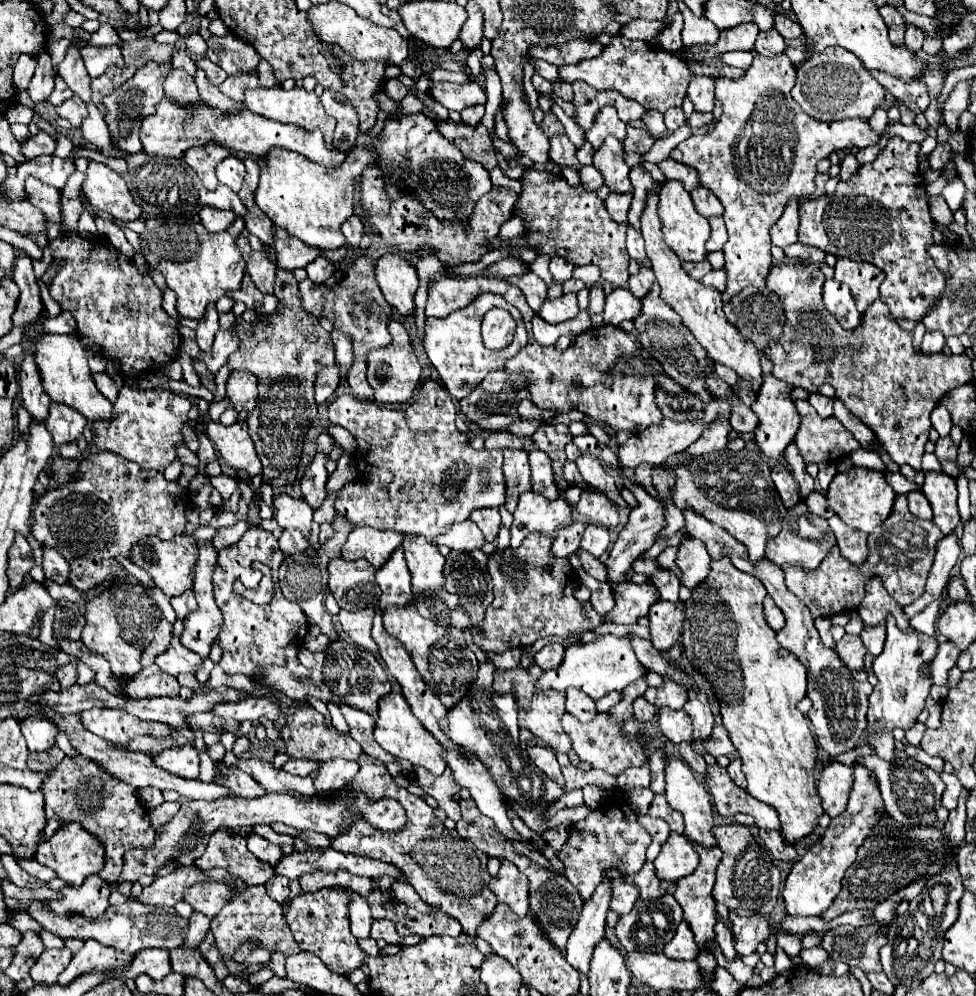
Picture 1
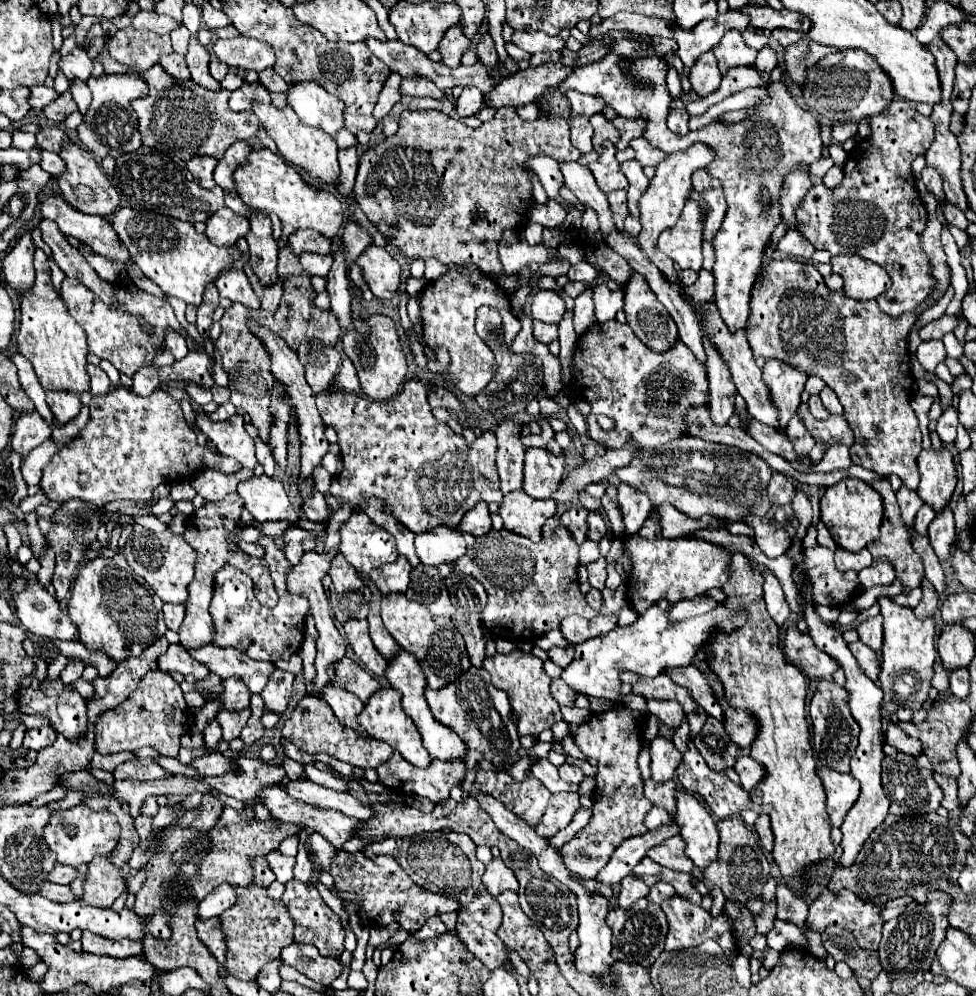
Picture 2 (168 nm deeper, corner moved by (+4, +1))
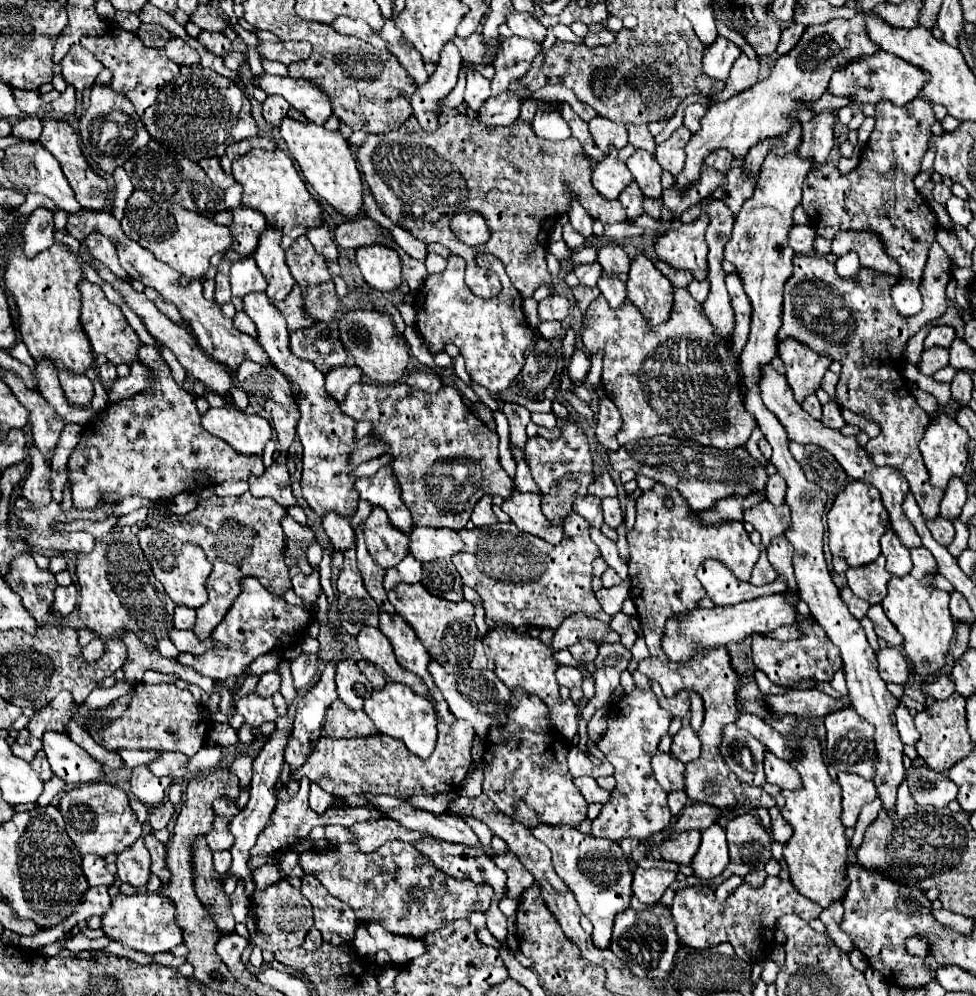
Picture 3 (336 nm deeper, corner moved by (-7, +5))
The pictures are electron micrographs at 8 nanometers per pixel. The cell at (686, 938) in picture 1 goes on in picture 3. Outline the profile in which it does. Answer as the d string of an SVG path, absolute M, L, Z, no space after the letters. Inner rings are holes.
M767 877L757 889L749 883L741 883L727 897L727 901L717 901L713 889L707 885L685 887L675 893L675 901L671 905L671 915L683 945L693 949L709 949L719 943L731 943L739 957L753 957L753 963L767 957L767 949L775 941L777 919L785 913L795 913L803 921L811 921L819 917L821 907L799 895L791 881L783 881L779 877Z

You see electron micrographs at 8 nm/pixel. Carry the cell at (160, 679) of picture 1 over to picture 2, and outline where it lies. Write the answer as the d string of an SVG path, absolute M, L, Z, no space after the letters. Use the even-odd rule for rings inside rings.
M154 669L140 679L140 685L132 691L132 697L110 709L108 713L100 713L96 719L96 751L100 753L118 753L118 751L138 751L140 747L154 747L162 755L176 757L180 749L178 737L190 729L188 721L188 705L184 701L180 685L172 679L170 673Z

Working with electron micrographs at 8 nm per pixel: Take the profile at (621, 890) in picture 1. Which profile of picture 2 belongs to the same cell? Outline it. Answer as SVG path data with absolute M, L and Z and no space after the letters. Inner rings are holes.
M626 877L620 885L622 885L622 889L620 889L620 895L618 895L618 903L620 903L622 909L628 909L634 901L648 895L648 885L644 885L636 877Z

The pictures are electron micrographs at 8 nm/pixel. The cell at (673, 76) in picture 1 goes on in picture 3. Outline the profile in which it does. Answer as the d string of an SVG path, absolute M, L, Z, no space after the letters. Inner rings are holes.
M505 91L499 97L491 97L483 103L483 109L477 111L477 119L481 123L485 123L487 127L503 127L503 125L511 125L511 121L515 121L519 117L519 107L521 101L525 99L525 91Z

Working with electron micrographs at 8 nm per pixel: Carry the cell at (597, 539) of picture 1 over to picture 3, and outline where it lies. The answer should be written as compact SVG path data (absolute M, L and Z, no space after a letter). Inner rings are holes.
M603 499L603 515L605 515L605 523L613 529L619 527L619 523L623 521L623 513L621 513L621 505L619 499Z

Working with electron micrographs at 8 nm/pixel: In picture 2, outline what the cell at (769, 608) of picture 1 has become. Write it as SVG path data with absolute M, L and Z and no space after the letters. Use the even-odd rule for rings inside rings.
M764 573L764 601L766 601L766 609L768 609L770 617L776 621L776 625L784 625L790 615L790 607L784 599L780 581L772 573Z

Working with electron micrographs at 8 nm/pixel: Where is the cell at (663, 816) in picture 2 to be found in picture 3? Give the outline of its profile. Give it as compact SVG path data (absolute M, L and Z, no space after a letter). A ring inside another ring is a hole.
M671 791L671 793L667 795L667 799L669 799L669 809L671 809L673 815L679 815L681 809L687 805L687 795L685 795L685 791Z

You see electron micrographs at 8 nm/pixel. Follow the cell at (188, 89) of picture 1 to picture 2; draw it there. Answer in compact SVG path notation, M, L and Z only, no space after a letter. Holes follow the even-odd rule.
M178 53L162 55L162 57L160 57L160 65L164 67L164 71L166 71L170 77L188 79L188 67L186 67L186 61L184 61L182 55L178 55Z

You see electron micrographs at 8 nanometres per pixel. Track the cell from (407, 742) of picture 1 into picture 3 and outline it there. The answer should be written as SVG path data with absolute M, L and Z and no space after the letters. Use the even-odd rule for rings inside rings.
M389 681L383 689L373 691L373 695L365 701L363 711L375 723L379 733L401 739L407 745L407 749L417 757L427 759L433 753L435 739L437 739L437 717L433 713L433 705L425 697L407 689L407 685Z

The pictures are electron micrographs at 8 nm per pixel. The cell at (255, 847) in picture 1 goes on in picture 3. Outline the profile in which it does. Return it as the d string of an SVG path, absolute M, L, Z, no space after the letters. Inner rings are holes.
M389 841L373 853L363 853L363 851L359 851L357 845L345 843L339 847L331 847L331 851L323 851L323 853L307 851L299 857L299 861L301 861L301 867L305 869L305 873L319 877L319 881L327 887L327 891L331 895L335 895L337 899L351 905L351 909L355 911L359 921L381 923L389 933L397 933L397 935L425 937L427 933L441 929L443 919L445 919L445 923L451 923L457 919L467 919L467 915L471 911L485 913L495 897L495 891L491 891L491 885L477 885L469 879L453 879L447 873L439 871L429 861L429 857L425 861L423 855L415 847L401 843L401 841Z

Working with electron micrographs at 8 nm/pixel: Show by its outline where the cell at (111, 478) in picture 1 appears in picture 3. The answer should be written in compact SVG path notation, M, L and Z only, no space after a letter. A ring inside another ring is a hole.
M71 583L69 587L57 587L55 589L55 613L61 617L67 617L75 609L77 601L77 587Z

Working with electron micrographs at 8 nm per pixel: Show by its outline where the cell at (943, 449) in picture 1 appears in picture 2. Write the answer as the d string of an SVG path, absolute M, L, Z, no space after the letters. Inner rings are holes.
M950 405L942 413L942 417L938 419L938 423L936 423L936 433L940 435L940 439L942 439L944 445L954 443L954 439L956 439L956 427L958 427L958 411Z

